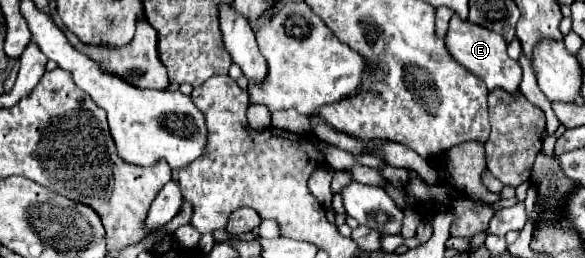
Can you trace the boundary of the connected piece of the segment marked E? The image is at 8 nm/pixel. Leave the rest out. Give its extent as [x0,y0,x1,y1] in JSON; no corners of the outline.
[446,16,522,94]

